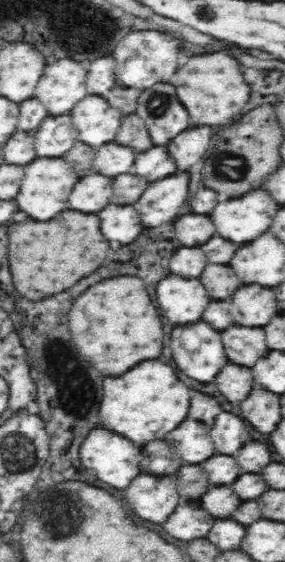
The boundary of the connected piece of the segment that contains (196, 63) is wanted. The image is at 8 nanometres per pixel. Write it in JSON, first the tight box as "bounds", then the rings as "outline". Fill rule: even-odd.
{"bounds":[168,52,250,124],"outline":[[[222,52],[188,58],[188,62],[178,68],[168,82],[176,88],[178,98],[188,110],[190,120],[194,120],[194,124],[228,124],[240,114],[244,114],[244,104],[250,98],[250,86],[242,78],[240,64]]]}

